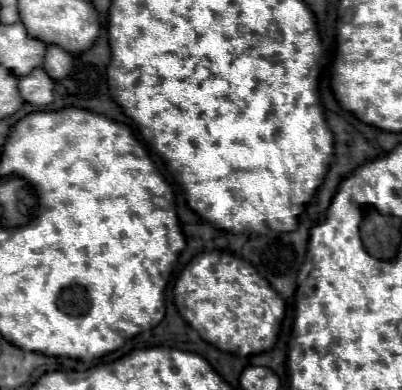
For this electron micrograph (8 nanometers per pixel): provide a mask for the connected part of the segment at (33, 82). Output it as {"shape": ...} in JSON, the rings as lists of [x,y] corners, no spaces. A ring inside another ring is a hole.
{"shape":[[[38,68],[18,80],[18,90],[26,102],[36,106],[48,106],[52,102],[54,80],[42,68]]]}

